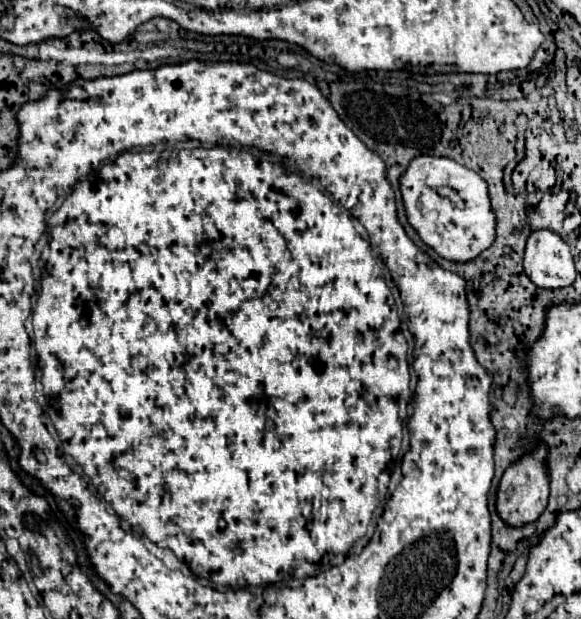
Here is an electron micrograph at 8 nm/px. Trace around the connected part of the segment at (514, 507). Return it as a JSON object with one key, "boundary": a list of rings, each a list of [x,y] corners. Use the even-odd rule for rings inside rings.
{"boundary":[[[537,445],[533,453],[525,455],[521,461],[513,463],[503,473],[497,491],[497,515],[503,517],[507,525],[527,525],[545,511],[549,497],[549,477],[545,471],[545,457],[547,457],[547,447]]]}

